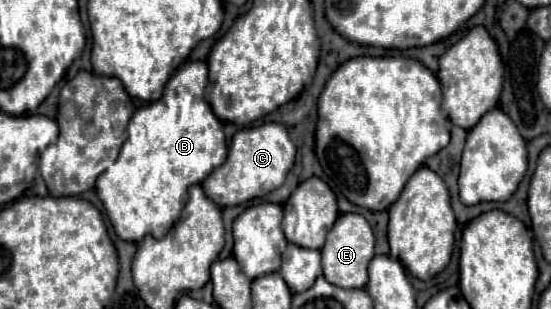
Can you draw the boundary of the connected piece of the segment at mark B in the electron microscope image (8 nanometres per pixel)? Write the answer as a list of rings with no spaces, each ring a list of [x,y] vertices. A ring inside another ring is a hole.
[[[187,61],[172,73],[170,81],[164,87],[164,95],[158,101],[138,109],[132,115],[128,123],[128,139],[122,145],[118,159],[96,181],[96,193],[120,239],[134,243],[142,241],[144,235],[162,239],[170,231],[174,221],[180,217],[188,201],[188,187],[194,183],[202,183],[206,175],[210,175],[226,159],[228,147],[226,137],[222,133],[222,123],[212,113],[210,105],[204,101],[204,89],[207,85],[207,63]]]

